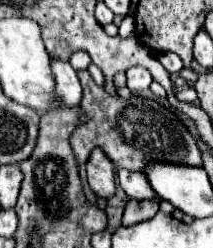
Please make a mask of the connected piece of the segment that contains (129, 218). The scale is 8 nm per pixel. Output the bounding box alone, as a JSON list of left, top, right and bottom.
[121,199,159,227]

